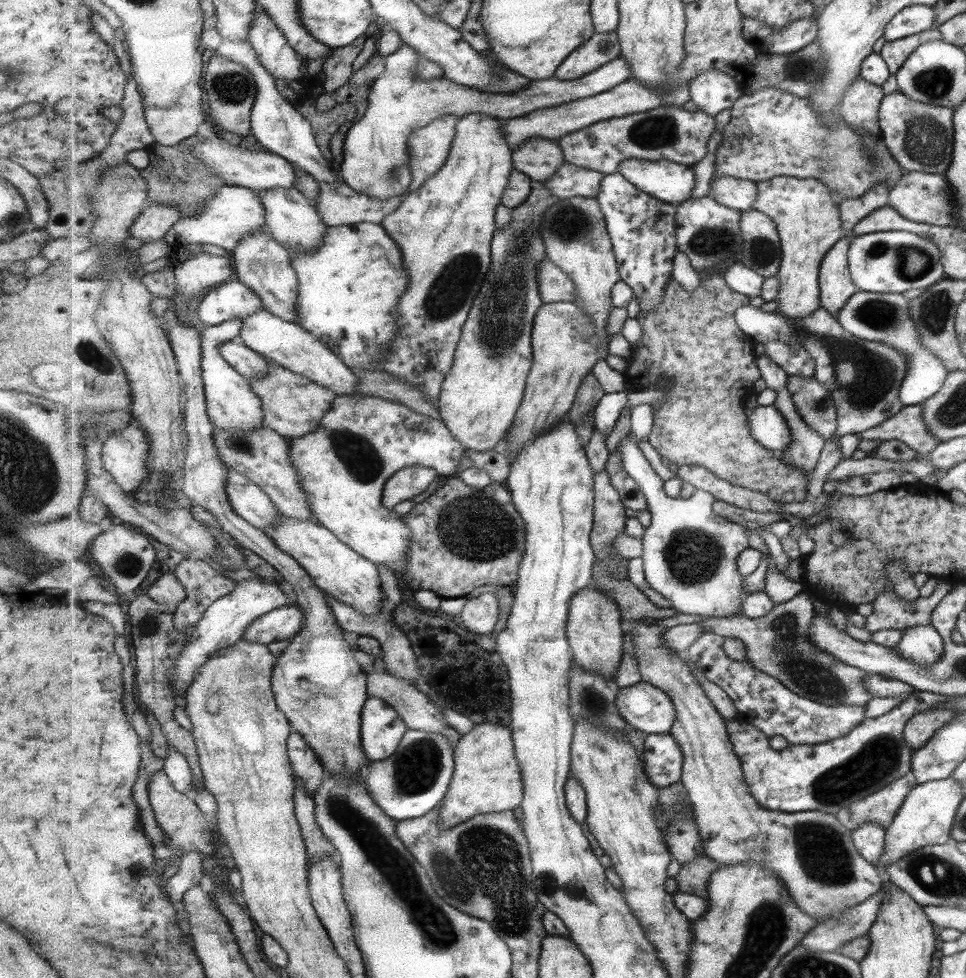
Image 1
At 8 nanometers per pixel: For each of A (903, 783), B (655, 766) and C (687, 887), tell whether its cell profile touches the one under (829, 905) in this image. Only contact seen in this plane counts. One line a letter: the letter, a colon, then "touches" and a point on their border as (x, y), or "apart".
A: touches (842, 823)
B: touches (682, 753)
C: touches (713, 859)

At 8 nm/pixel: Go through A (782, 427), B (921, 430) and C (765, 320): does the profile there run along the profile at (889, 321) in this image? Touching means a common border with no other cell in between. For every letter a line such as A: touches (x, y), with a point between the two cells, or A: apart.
A: apart
B: touches (911, 404)
C: touches (886, 345)

